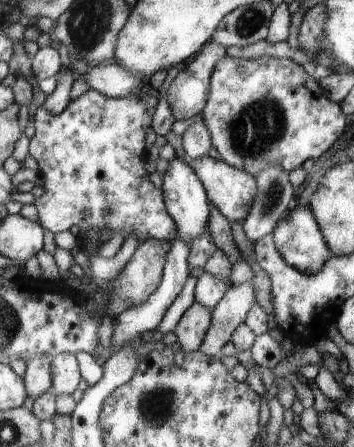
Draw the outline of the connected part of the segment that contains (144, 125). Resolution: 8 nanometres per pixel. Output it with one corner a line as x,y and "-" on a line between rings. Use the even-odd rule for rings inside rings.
143,86
143,94
141,94
141,96
127,96
127,98
111,98
89,89
83,96
79,96
77,100
69,102
67,108
65,108
61,114
57,114
57,116
50,114
41,107
37,109
34,116
35,136
31,138
29,154
37,161
39,165
38,170
44,179
43,190
45,190
45,193
41,198
37,198
34,203
35,208
39,211
39,223
43,228
47,228
48,231
52,231
53,233
59,233
60,231
69,231
72,226
77,226
79,228
79,237
81,237
83,241
98,245
98,248
107,241
88,239
86,234
88,231
108,230
110,231
110,238
113,238
114,234
119,234
122,235
124,240
128,239
129,235
133,233
138,237
138,242
140,243
145,242
145,240
151,240
151,238
155,238
155,240
169,240
169,242
172,242
176,238
178,231
177,222
170,216
169,207
166,205
166,202
163,202
165,196
161,196
161,190
155,188
155,184
151,184
149,174
147,174
147,170
145,170
145,166
143,166
145,134
147,134
147,128
152,126
152,117
154,116
157,102
159,102
159,91
150,86

